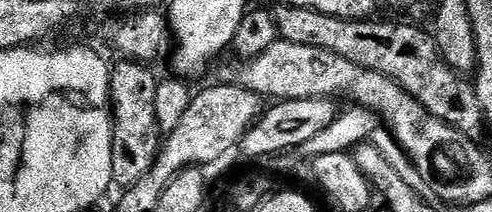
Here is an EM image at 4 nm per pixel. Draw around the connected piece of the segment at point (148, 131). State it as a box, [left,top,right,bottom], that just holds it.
[109,61,163,189]

